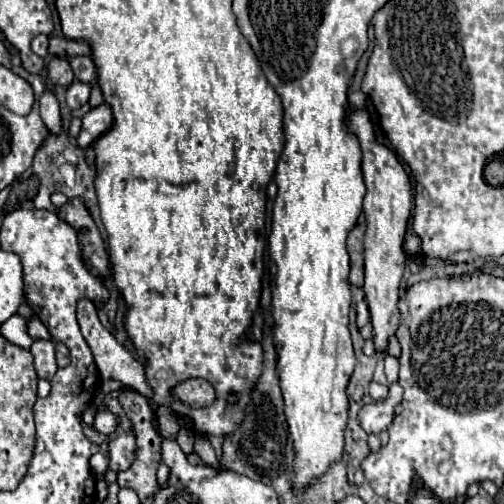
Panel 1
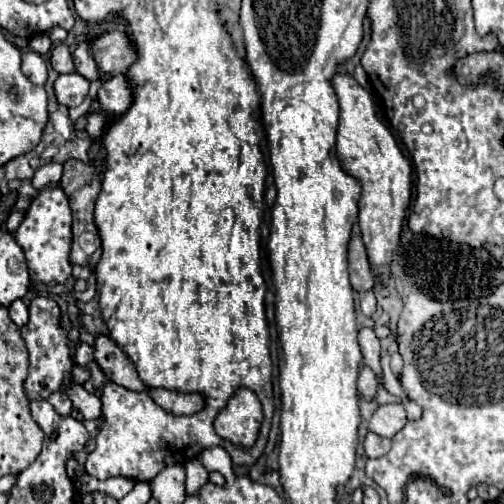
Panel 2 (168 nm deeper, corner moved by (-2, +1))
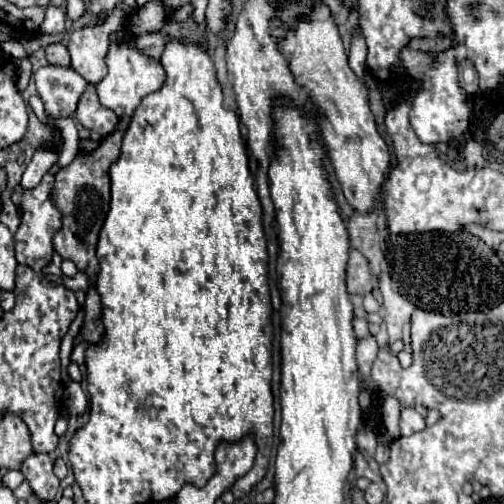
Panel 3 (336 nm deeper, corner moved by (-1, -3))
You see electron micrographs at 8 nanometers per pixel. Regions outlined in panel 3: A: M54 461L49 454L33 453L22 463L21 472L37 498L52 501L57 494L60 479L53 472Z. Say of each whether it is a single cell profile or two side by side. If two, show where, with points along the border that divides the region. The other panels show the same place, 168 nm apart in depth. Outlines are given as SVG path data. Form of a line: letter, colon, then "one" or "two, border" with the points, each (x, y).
A: one

